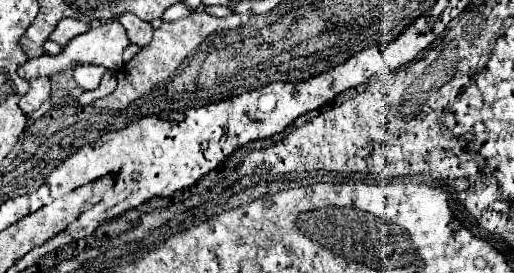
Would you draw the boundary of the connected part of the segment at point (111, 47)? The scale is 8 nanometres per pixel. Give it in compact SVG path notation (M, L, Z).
M117 20L107 22L107 24L95 24L87 34L81 34L79 38L71 40L61 54L57 54L57 56L45 54L43 58L33 58L33 60L25 62L19 68L19 76L27 78L27 80L33 80L33 78L39 78L39 76L55 76L55 74L61 74L65 70L73 70L79 64L95 64L95 66L103 66L107 70L109 68L121 68L123 66L121 56L123 56L123 50L127 46L129 46L127 32Z

